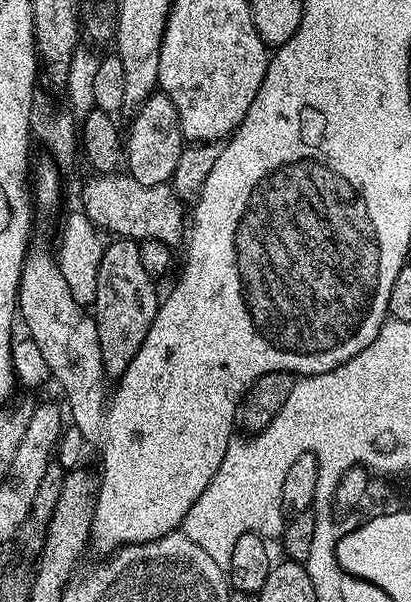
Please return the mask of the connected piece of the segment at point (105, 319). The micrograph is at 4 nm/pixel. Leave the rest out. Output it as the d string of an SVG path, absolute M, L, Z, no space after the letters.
M115 238L102 248L98 276L96 277L96 297L92 302L92 314L96 333L100 341L100 357L107 376L120 377L132 365L132 357L140 353L148 329L158 312L160 294L154 280L140 261L138 243L132 239Z

